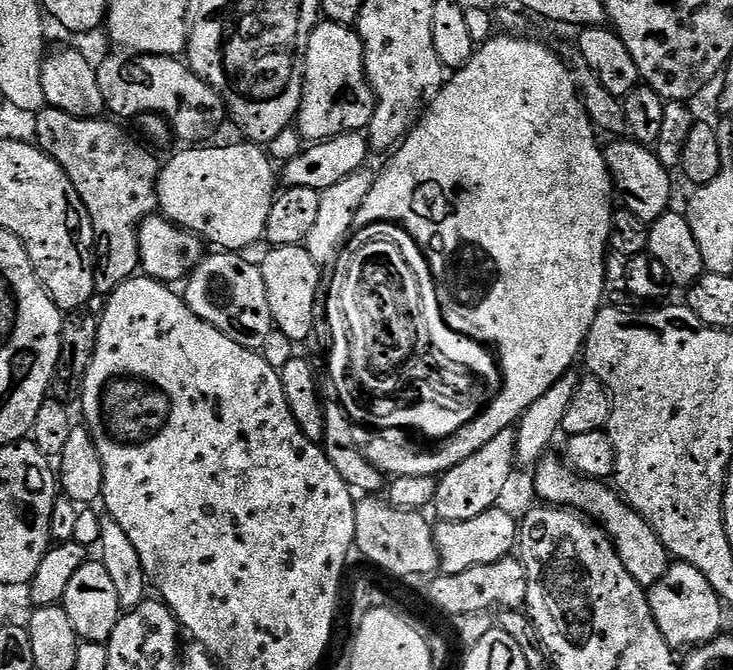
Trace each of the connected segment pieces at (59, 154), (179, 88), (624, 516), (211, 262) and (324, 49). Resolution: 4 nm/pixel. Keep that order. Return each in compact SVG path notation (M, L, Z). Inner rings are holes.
M45 106L35 113L34 120L35 143L53 156L62 170L66 170L70 182L74 182L74 190L78 190L90 214L96 239L94 286L97 293L110 294L137 275L140 268L140 247L136 233L140 221L149 211L144 188L155 189L161 161L156 161L156 152L151 147L145 146L139 139L136 141L126 129L119 128L116 125L119 123L112 118L83 120L74 118L74 114L66 114L66 110Z
M116 54L108 56L96 68L98 86L102 90L105 109L113 117L156 113L174 125L174 136L180 142L204 142L226 120L226 105L220 95L198 74L194 74L183 59L175 56L147 54Z
M545 458L535 465L536 492L541 501L573 509L593 521L599 522L608 533L616 552L622 558L626 570L645 590L652 588L666 574L670 563L670 554L658 538L658 534L628 505L628 501L613 490L607 483L598 480L586 480L577 476L563 459Z
M216 250L205 255L182 288L184 301L193 314L210 322L226 338L253 350L263 349L266 338L274 330L270 314L270 298L266 298L266 282L259 263L247 260L236 250Z
M321 22L310 34L310 42L306 46L304 59L304 89L298 117L298 131L308 142L319 142L340 136L344 132L359 132L367 129L374 118L376 109L376 91L372 89L364 65L364 47L360 34L355 27L346 24Z

